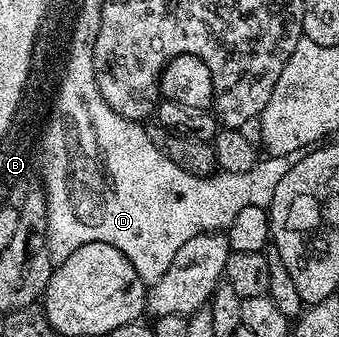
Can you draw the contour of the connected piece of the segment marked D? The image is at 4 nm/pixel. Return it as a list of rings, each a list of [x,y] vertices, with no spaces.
[[[85,49],[73,53],[72,64],[75,69],[68,76],[68,79],[64,80],[63,95],[60,95],[57,114],[54,123],[51,123],[50,134],[47,135],[44,145],[46,150],[46,172],[49,176],[48,184],[51,186],[51,200],[47,206],[47,229],[45,232],[47,248],[51,254],[52,264],[58,265],[64,257],[73,253],[73,249],[77,249],[86,243],[113,245],[113,249],[121,249],[121,253],[125,253],[125,257],[129,257],[129,265],[133,265],[133,269],[137,269],[137,277],[141,277],[143,283],[150,285],[159,280],[161,273],[165,273],[165,269],[169,269],[177,249],[181,249],[181,245],[185,245],[185,241],[189,241],[189,237],[197,237],[204,233],[222,232],[233,221],[233,217],[237,217],[237,213],[241,213],[241,209],[245,209],[249,205],[270,208],[273,193],[277,189],[277,181],[281,181],[281,177],[285,177],[285,173],[291,168],[292,160],[286,155],[273,155],[264,158],[264,163],[263,160],[256,162],[253,169],[236,175],[215,173],[210,177],[194,176],[193,173],[187,173],[185,170],[179,169],[161,150],[161,147],[154,142],[152,136],[139,128],[142,126],[138,122],[129,120],[121,113],[114,111],[109,105],[109,101],[105,101],[105,97],[101,97],[101,89],[97,85],[97,77],[95,76],[95,62],[88,59],[90,53],[91,51]]]

